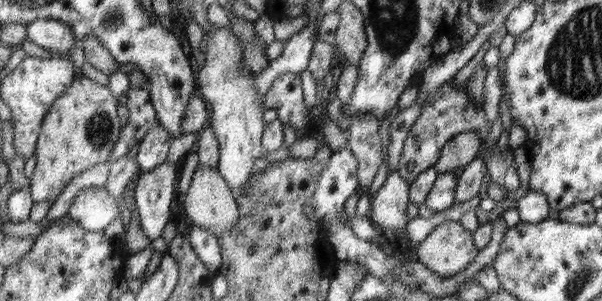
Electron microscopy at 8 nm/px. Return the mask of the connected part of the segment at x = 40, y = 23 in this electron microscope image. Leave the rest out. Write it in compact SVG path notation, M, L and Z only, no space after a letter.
M49 19L35 20L33 23L27 24L25 39L61 56L75 48L75 44L79 42L75 40L71 27L59 20Z

